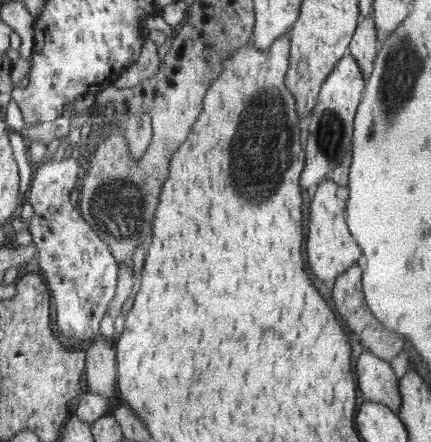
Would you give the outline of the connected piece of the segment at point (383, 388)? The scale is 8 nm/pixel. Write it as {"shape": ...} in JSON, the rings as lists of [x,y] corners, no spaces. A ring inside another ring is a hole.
{"shape":[[[365,350],[358,358],[356,374],[364,399],[389,406],[400,415],[403,401],[400,378],[396,378],[388,361]]]}

